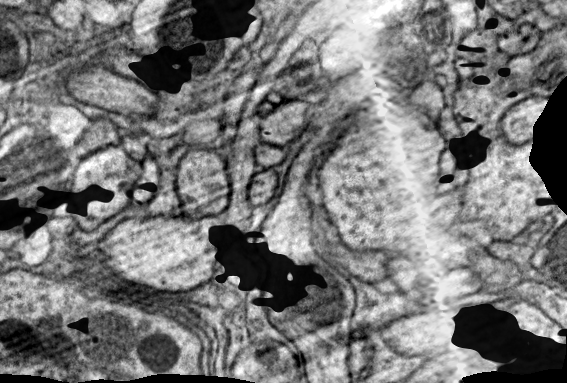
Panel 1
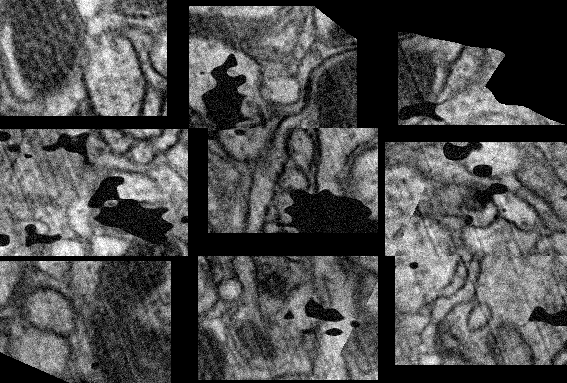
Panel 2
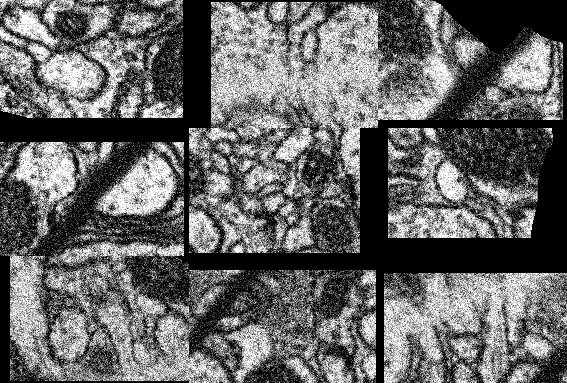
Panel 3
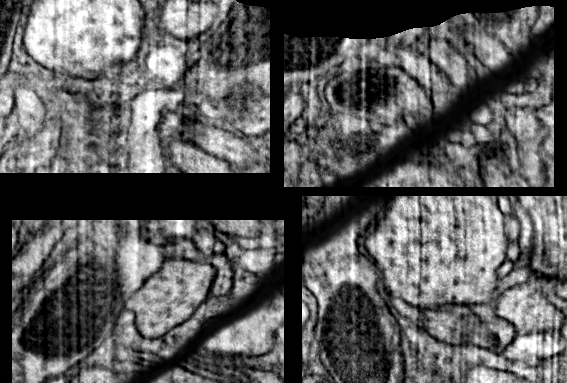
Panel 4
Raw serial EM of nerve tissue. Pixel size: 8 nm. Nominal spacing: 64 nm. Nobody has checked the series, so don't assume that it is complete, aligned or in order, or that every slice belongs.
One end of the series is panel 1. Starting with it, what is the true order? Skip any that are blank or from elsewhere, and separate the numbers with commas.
1, 3, 2, 4

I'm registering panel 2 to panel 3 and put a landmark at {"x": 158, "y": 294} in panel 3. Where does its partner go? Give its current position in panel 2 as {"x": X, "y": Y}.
{"x": 203, "y": 337}

